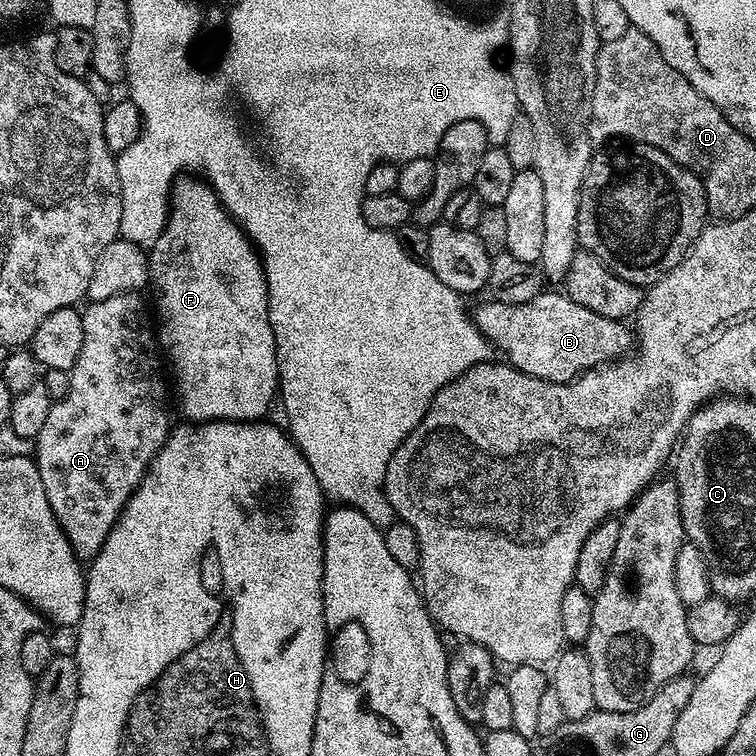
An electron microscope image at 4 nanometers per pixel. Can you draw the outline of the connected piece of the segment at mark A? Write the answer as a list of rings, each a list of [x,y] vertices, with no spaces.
[[[123,292],[112,298],[93,300],[88,309],[83,309],[82,350],[78,350],[78,362],[74,362],[69,372],[69,392],[53,403],[34,441],[34,459],[42,486],[46,486],[46,498],[50,498],[50,510],[54,510],[74,554],[82,562],[90,562],[100,553],[114,522],[170,431],[170,388],[164,385],[164,372],[160,369],[162,352],[142,297],[135,292]]]

